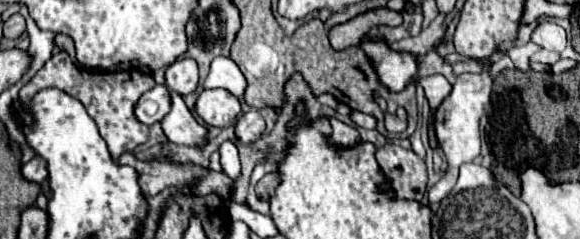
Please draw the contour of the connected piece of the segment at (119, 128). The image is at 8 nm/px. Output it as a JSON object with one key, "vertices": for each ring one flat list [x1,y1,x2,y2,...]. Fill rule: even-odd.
{"vertices":[[66,51,54,53,44,67,20,89,20,101,28,103,30,97,34,93,38,93,38,89,46,89,46,87,60,87,64,89,68,95,76,97,88,111,88,115,96,121,102,139,106,139,108,151,114,159,118,159,122,153,126,151,134,151,140,143,144,143,148,139,148,127,144,123,140,123,134,115,134,105,138,103,138,99,142,97,142,93,150,91,154,87,154,79,152,75,144,75,138,69,132,71,90,71,84,67,78,67,72,63,72,59,68,57]]}

